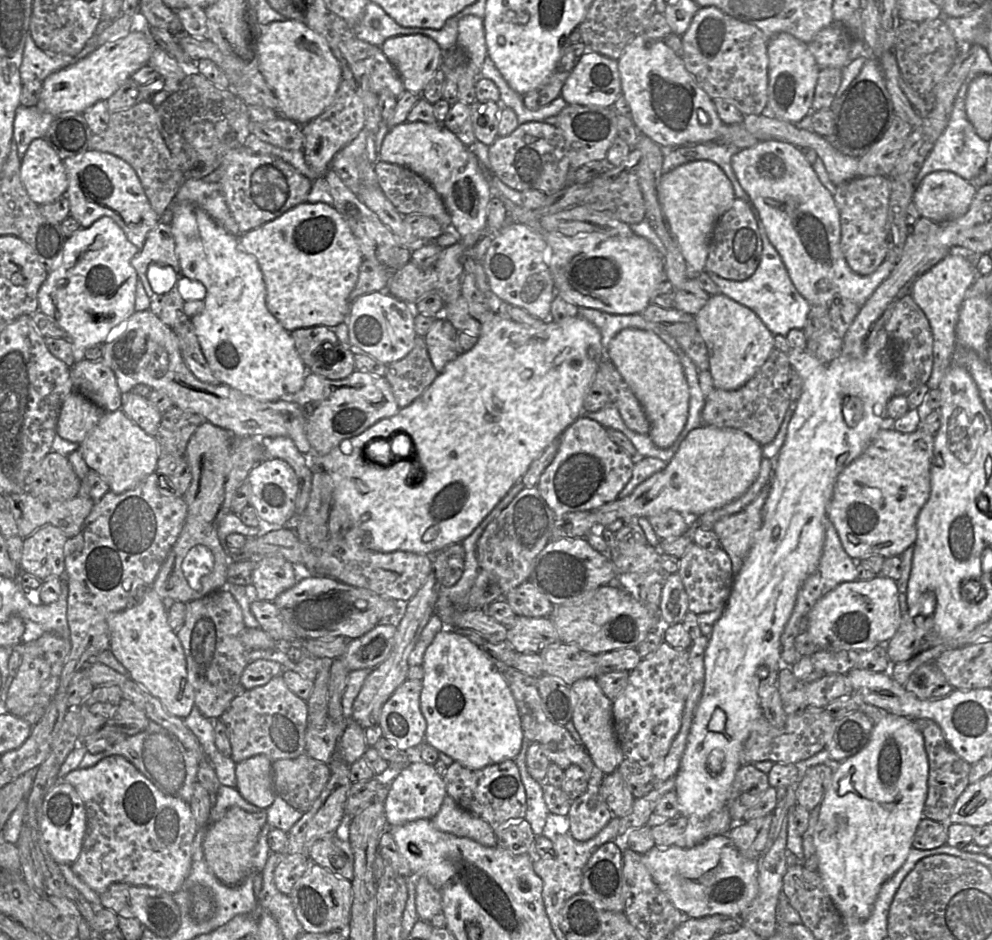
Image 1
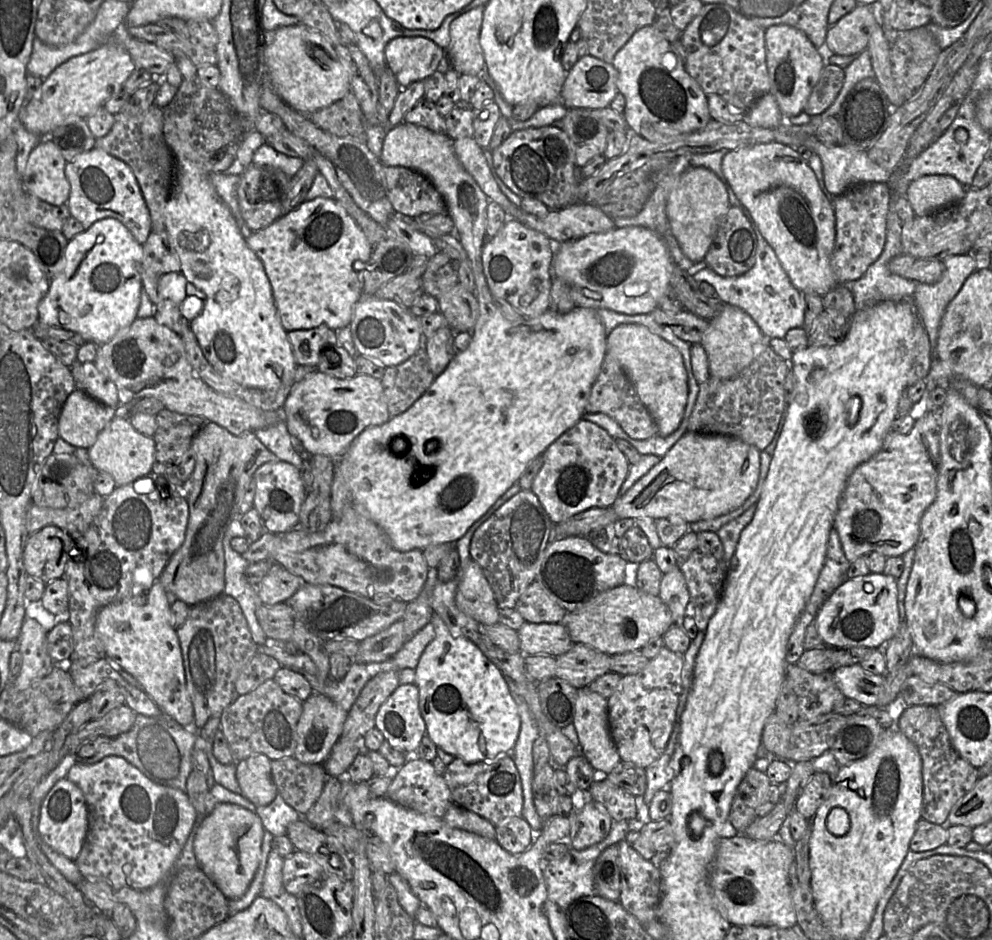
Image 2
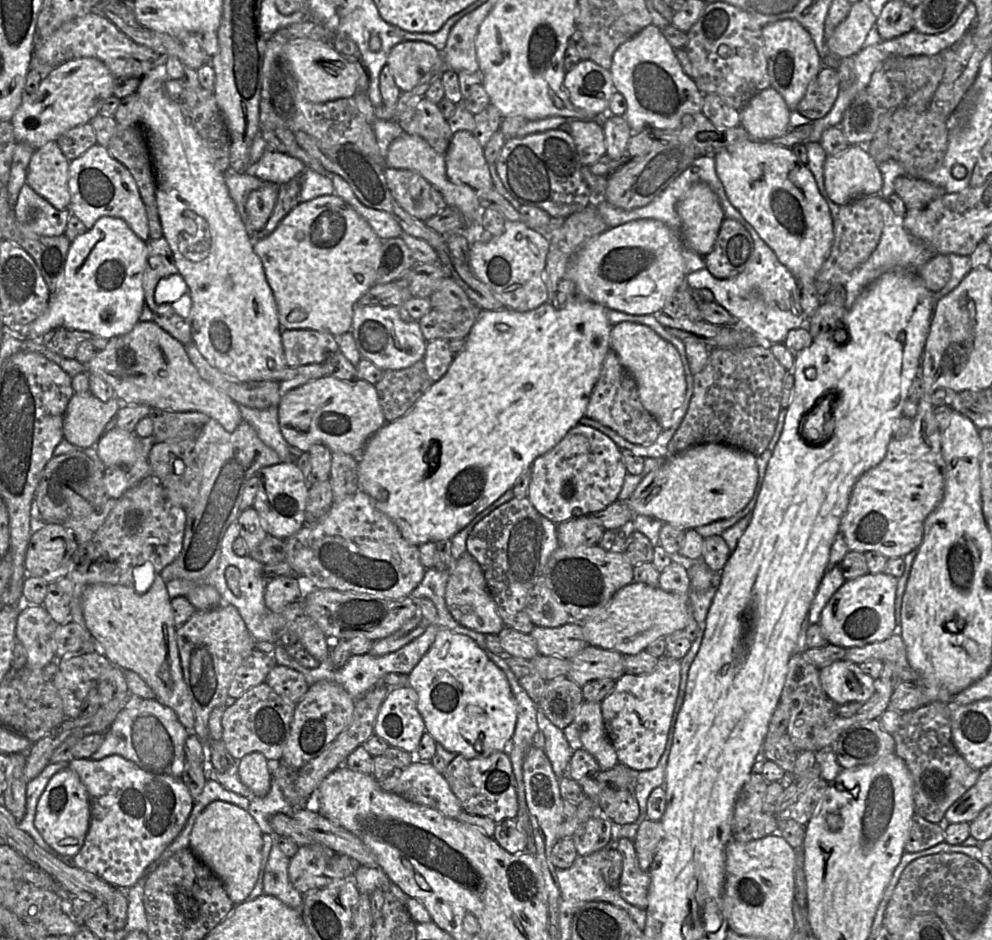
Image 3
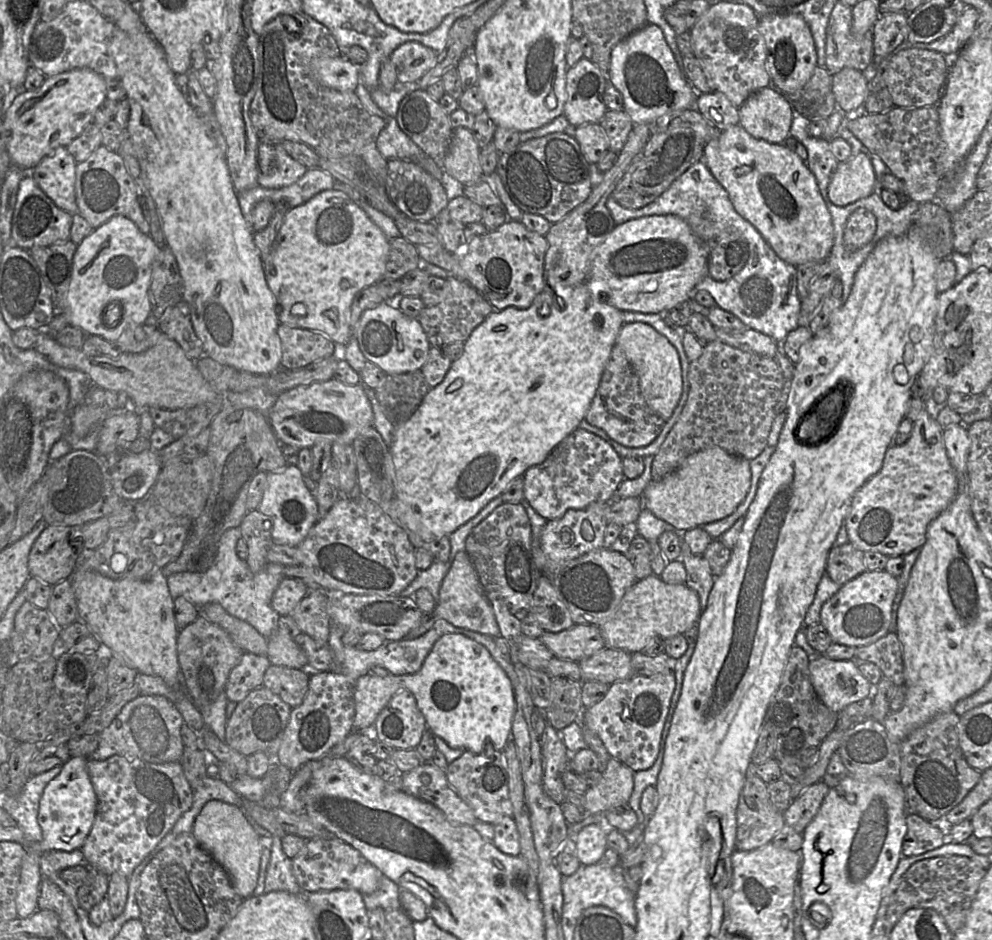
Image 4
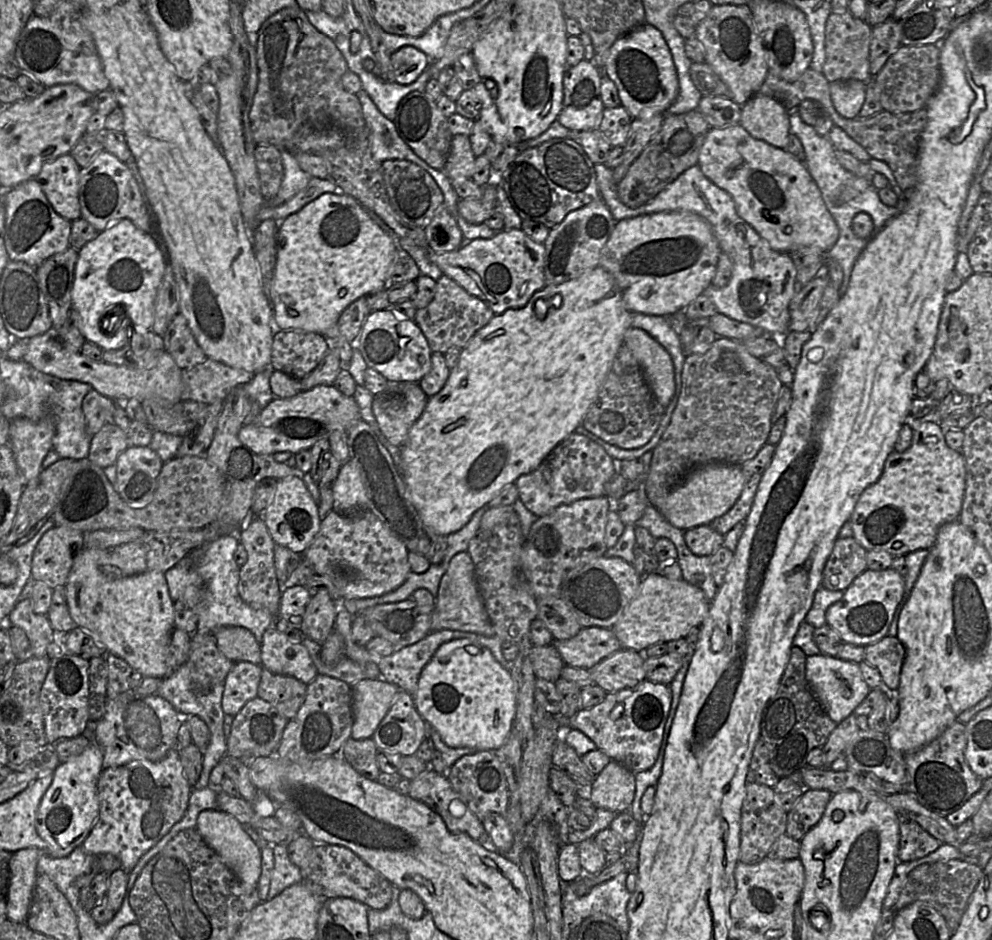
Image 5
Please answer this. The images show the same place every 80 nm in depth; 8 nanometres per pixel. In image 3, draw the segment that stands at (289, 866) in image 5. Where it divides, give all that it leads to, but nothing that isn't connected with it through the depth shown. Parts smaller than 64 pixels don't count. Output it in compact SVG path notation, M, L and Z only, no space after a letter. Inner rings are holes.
M274 839L264 873L263 892L275 896L302 915L303 894L290 882L289 862L290 858L281 851L277 840Z

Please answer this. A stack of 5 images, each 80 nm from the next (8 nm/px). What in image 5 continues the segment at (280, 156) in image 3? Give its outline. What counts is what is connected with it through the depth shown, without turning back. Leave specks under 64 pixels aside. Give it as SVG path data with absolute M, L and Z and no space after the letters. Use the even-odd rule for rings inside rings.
M281 149L281 158L284 176L280 189L274 198L265 202L265 204L268 204L271 207L279 206L292 198L306 187L312 177L301 169L293 152L290 152L287 149Z

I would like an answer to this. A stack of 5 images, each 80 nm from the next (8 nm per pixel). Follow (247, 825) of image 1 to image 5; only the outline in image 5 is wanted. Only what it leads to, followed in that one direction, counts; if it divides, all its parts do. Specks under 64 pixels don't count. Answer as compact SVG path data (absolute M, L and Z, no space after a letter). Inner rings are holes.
M206 809L199 813L196 829L205 843L218 854L242 883L257 886L261 874L262 850L236 818L220 809Z

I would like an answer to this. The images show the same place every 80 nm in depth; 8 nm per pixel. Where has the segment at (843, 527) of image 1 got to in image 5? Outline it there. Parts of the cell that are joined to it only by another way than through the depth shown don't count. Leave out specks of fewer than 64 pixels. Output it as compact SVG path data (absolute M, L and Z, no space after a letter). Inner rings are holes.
M921 420L913 429L911 445L903 452L892 451L884 463L879 479L868 486L858 498L852 514L853 537L867 551L884 550L892 556L905 556L921 549L930 550L937 541L939 529L959 519L966 486L966 465L962 452L951 449L941 427Z

